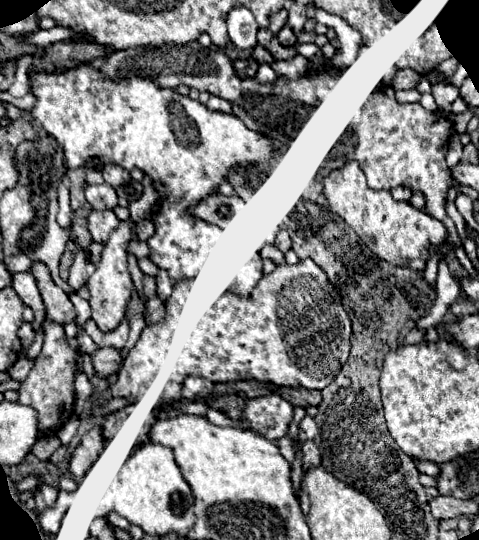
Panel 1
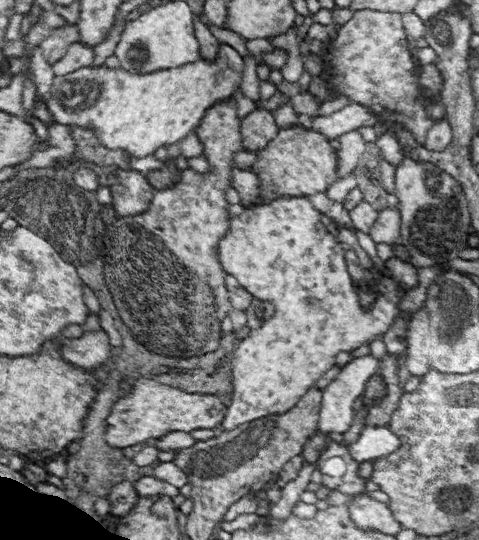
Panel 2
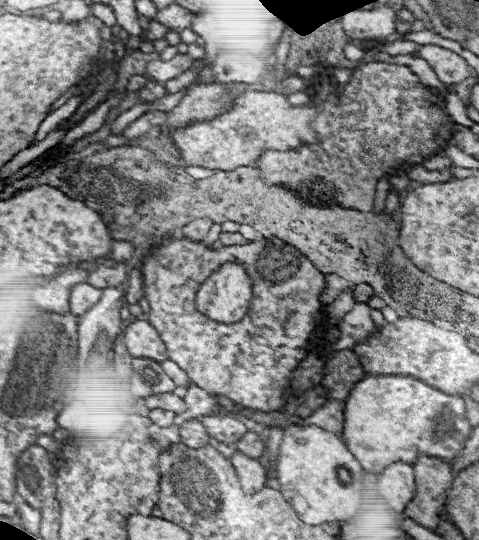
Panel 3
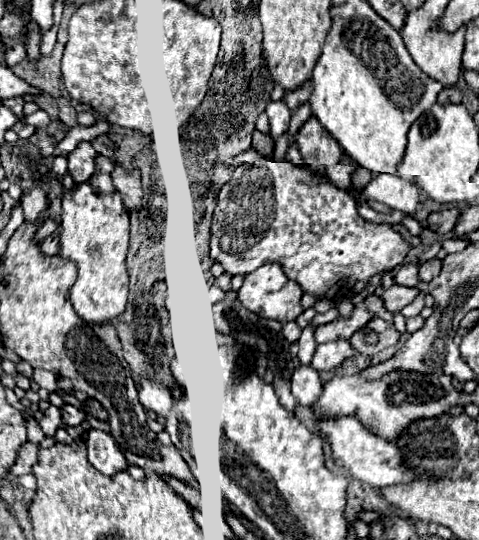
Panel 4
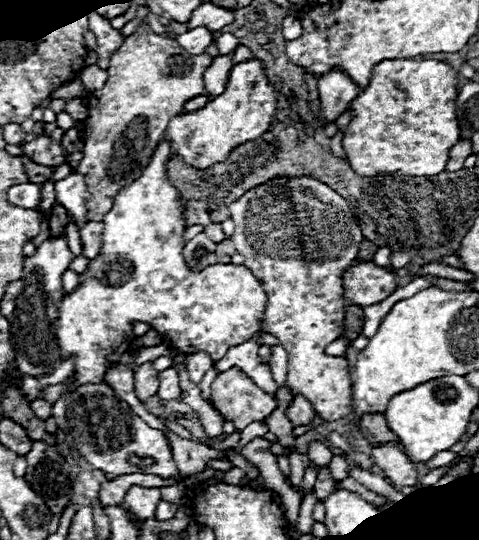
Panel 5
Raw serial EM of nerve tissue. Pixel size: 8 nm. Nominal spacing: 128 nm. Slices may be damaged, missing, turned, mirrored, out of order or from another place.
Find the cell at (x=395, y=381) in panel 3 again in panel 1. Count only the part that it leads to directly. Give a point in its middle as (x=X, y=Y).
(x=239, y=481)

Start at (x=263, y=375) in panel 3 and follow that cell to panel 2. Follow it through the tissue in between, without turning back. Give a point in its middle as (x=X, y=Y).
(x=166, y=281)

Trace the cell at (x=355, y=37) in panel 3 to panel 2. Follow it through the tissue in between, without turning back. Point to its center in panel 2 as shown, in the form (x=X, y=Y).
(x=168, y=471)

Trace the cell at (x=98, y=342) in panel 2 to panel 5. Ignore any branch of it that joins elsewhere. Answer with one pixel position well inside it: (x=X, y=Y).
(x=335, y=92)

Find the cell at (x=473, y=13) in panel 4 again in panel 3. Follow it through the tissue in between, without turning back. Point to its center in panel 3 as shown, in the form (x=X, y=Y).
(x=434, y=479)

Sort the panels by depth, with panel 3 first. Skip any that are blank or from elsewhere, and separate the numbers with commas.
3, 4, 1, 5, 2

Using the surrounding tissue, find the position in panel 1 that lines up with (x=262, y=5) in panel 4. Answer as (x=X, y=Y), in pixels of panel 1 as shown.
(x=375, y=499)

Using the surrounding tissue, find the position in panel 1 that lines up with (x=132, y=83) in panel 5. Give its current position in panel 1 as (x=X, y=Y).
(x=402, y=126)

